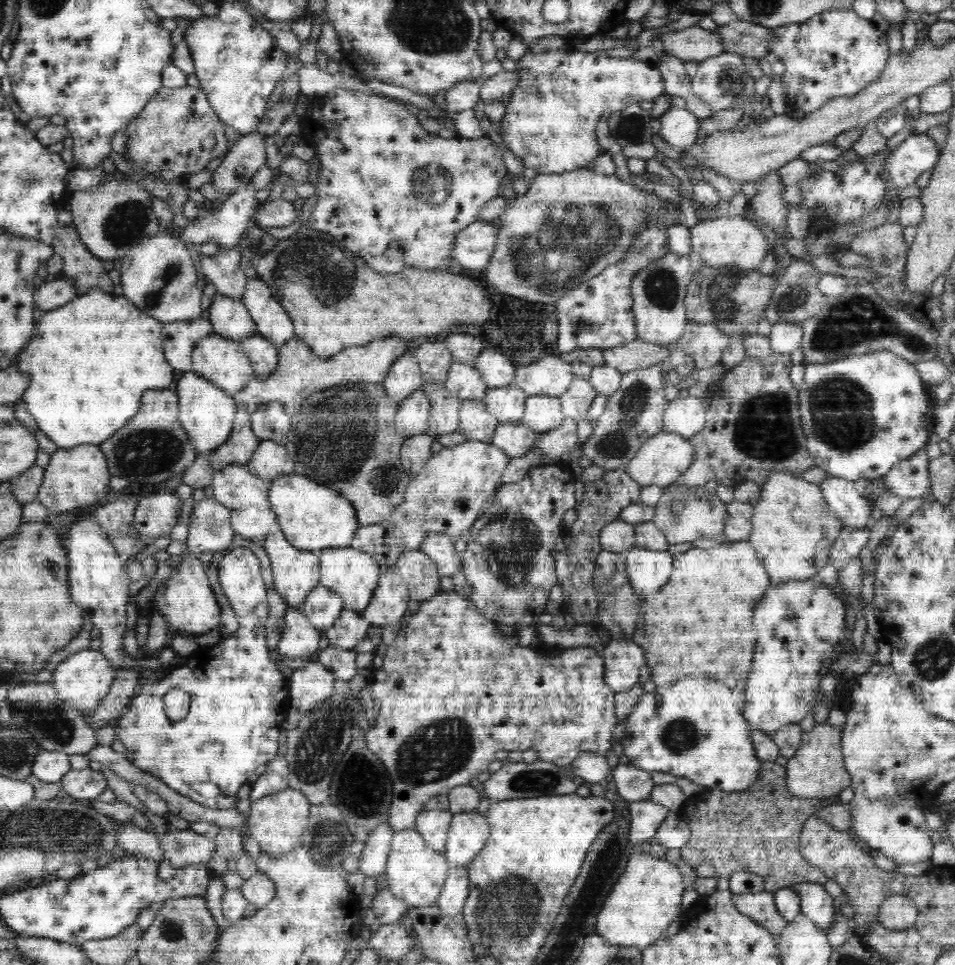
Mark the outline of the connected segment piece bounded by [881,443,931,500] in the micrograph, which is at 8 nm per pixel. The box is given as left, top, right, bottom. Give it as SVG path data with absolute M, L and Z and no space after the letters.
M924 444L916 454L897 462L883 477L883 483L891 493L903 500L921 498L930 492L931 480L928 476L929 458Z

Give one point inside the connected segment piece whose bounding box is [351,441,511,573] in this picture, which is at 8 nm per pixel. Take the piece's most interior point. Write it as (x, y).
(453, 487)

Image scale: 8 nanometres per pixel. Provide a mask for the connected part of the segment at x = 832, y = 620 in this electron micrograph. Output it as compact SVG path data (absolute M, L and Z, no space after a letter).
M819 578L808 580L788 579L771 583L767 593L756 603L754 610L754 630L756 631L756 650L754 660L745 686L745 707L743 715L750 728L770 734L783 726L800 723L809 710L817 707L818 690L822 678L820 668L826 654L845 638L846 607L848 602L843 595L834 591Z

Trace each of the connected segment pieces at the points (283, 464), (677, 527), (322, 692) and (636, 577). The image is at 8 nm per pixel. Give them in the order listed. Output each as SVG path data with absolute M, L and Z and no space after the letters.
M264 440L246 465L248 470L260 479L274 480L276 477L294 473L295 464L290 458L285 445Z
M675 483L663 487L664 494L656 504L653 523L664 533L670 544L693 542L697 538L722 534L727 516L727 504L715 492L710 493L704 485L688 487Z
M315 658L294 670L288 681L290 707L304 714L335 693L333 673Z
M638 547L623 552L630 585L642 598L660 590L673 569L673 555Z

